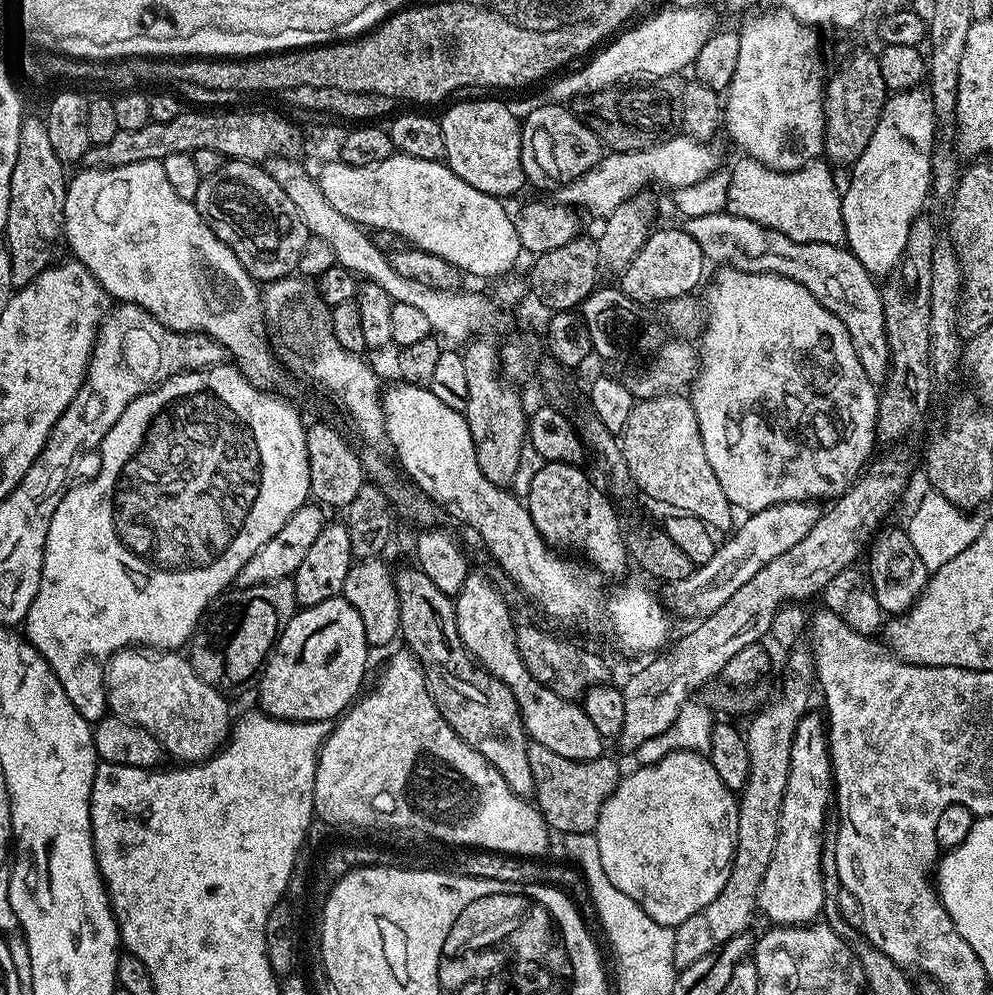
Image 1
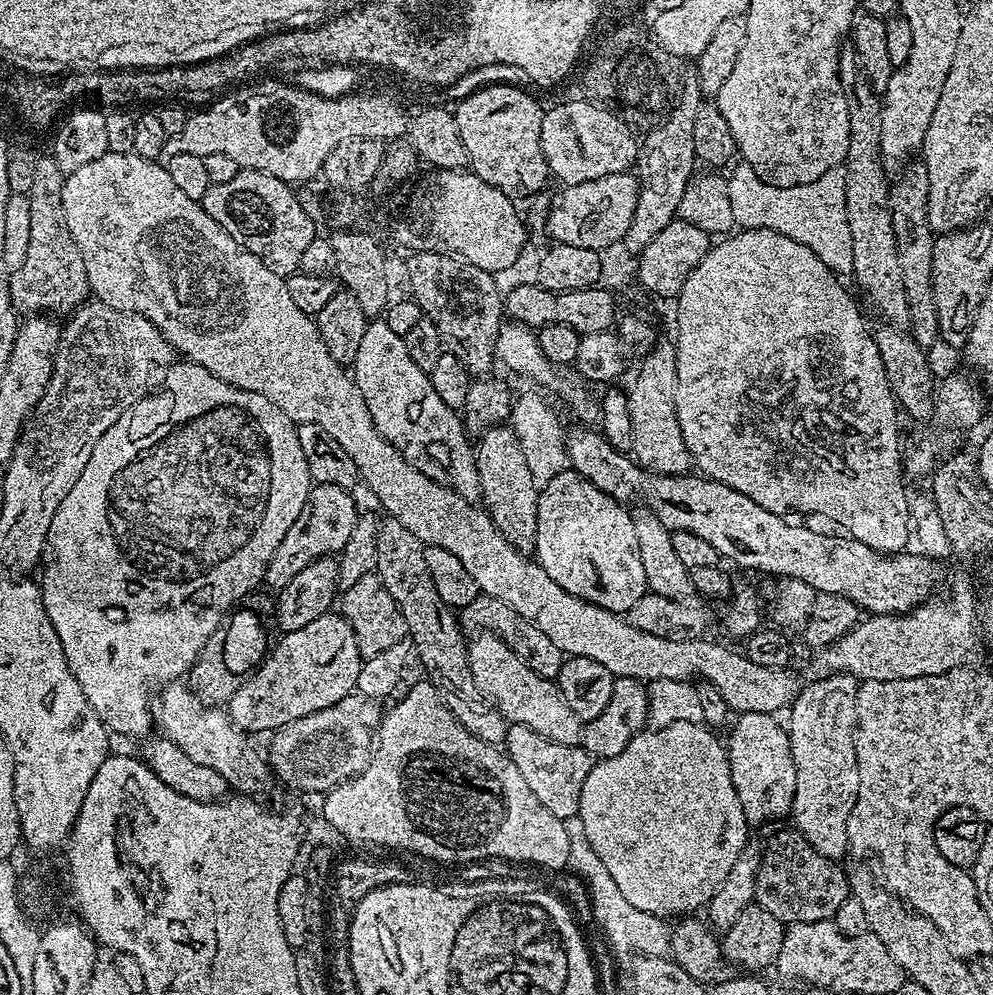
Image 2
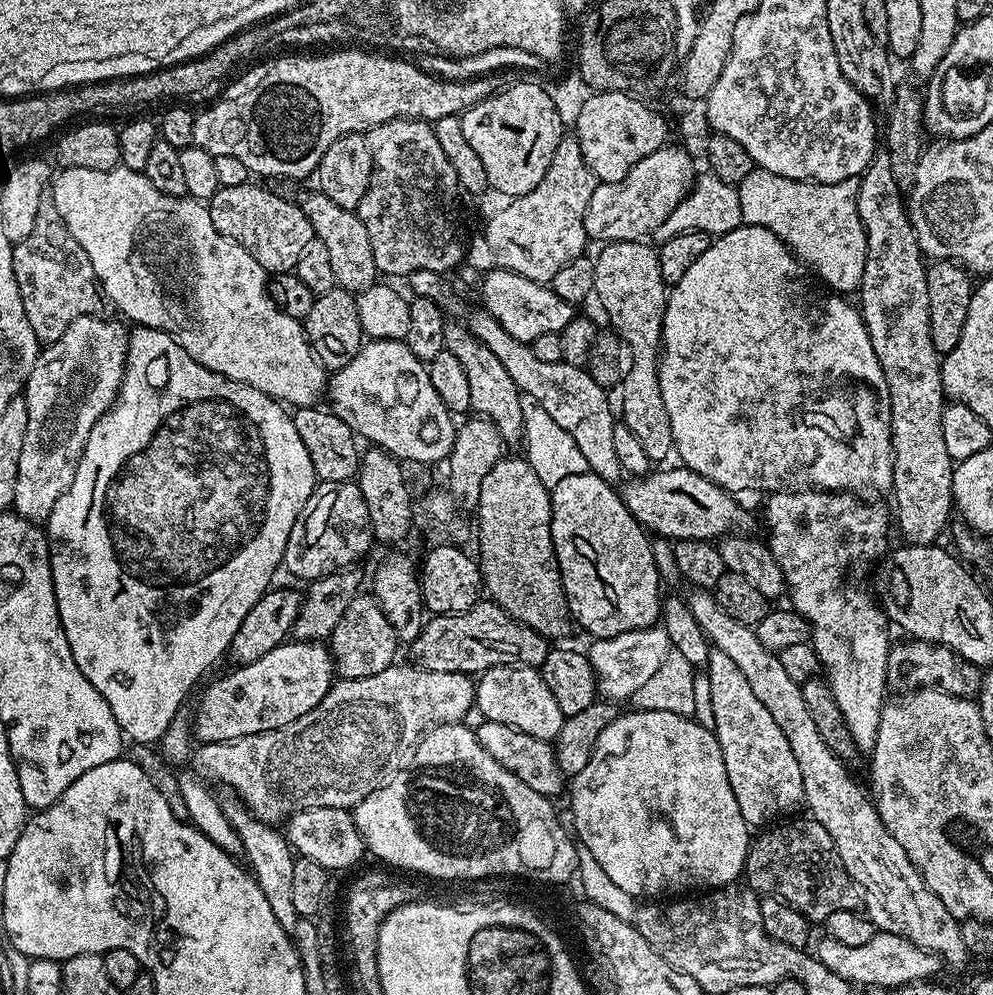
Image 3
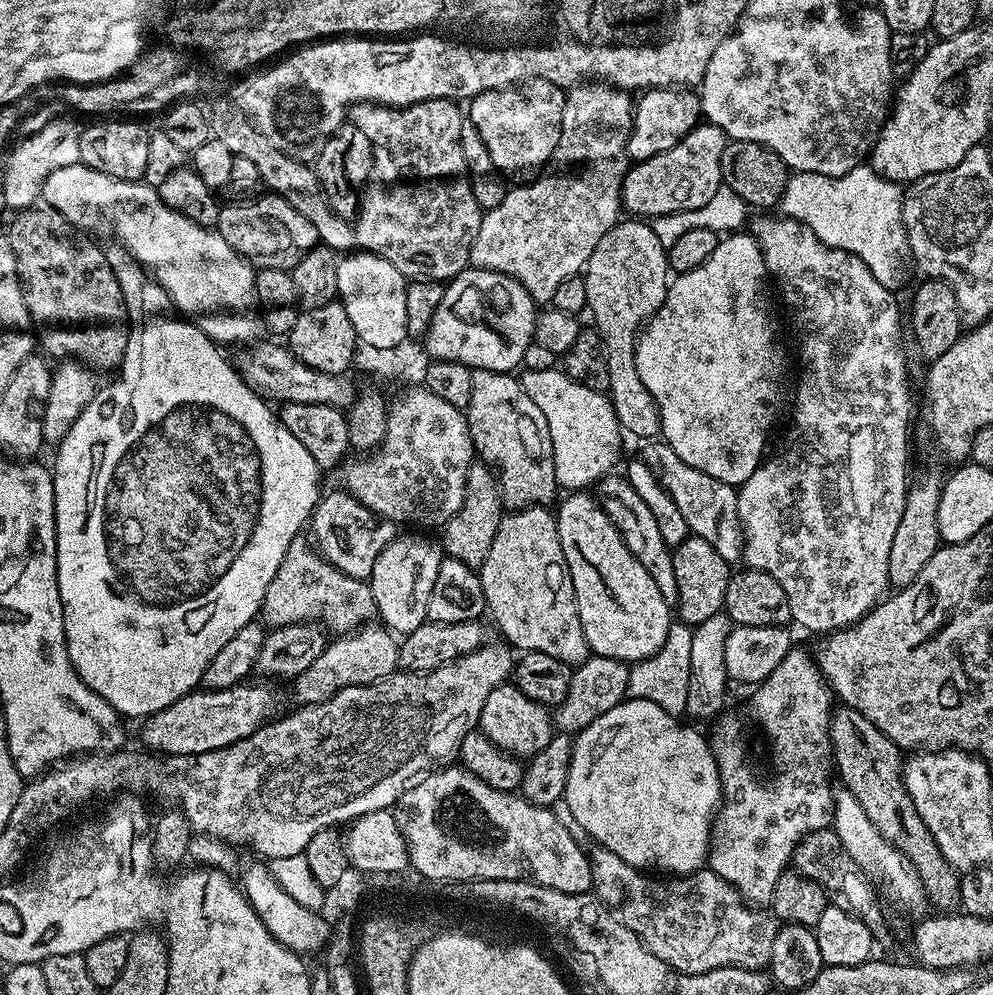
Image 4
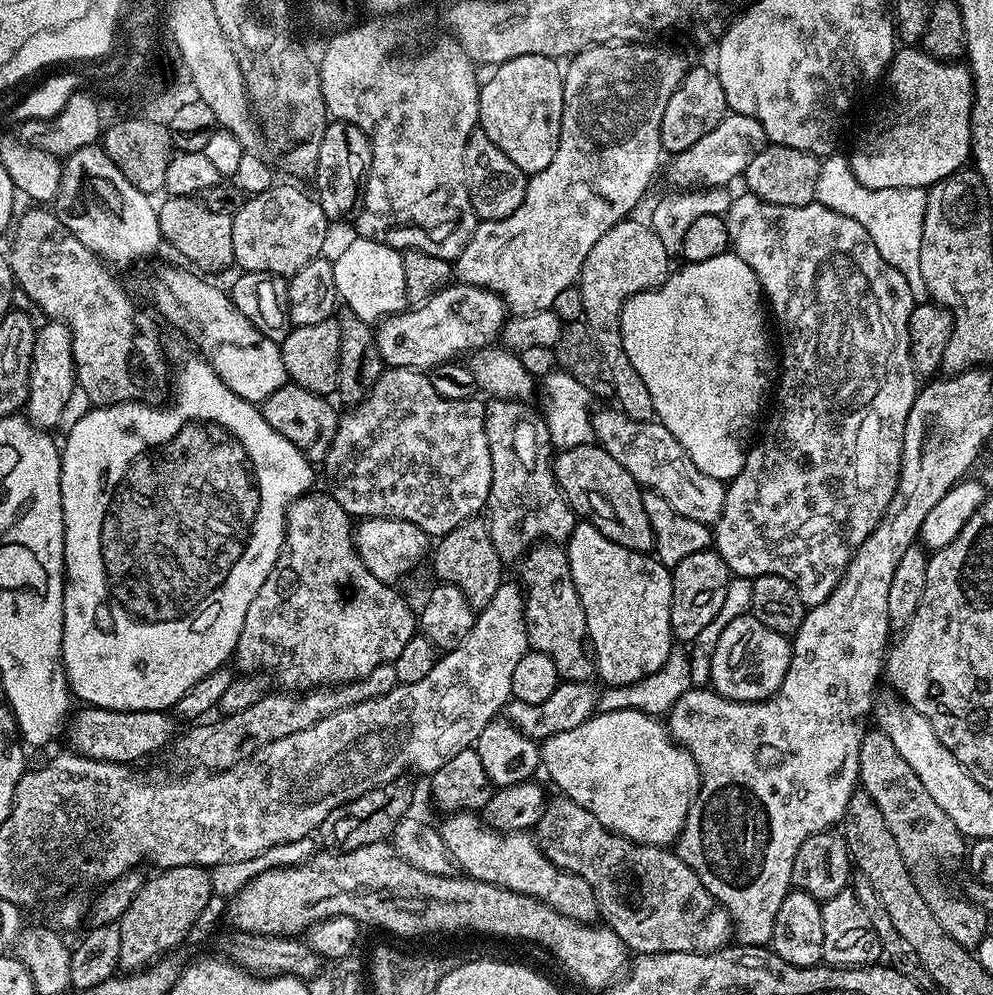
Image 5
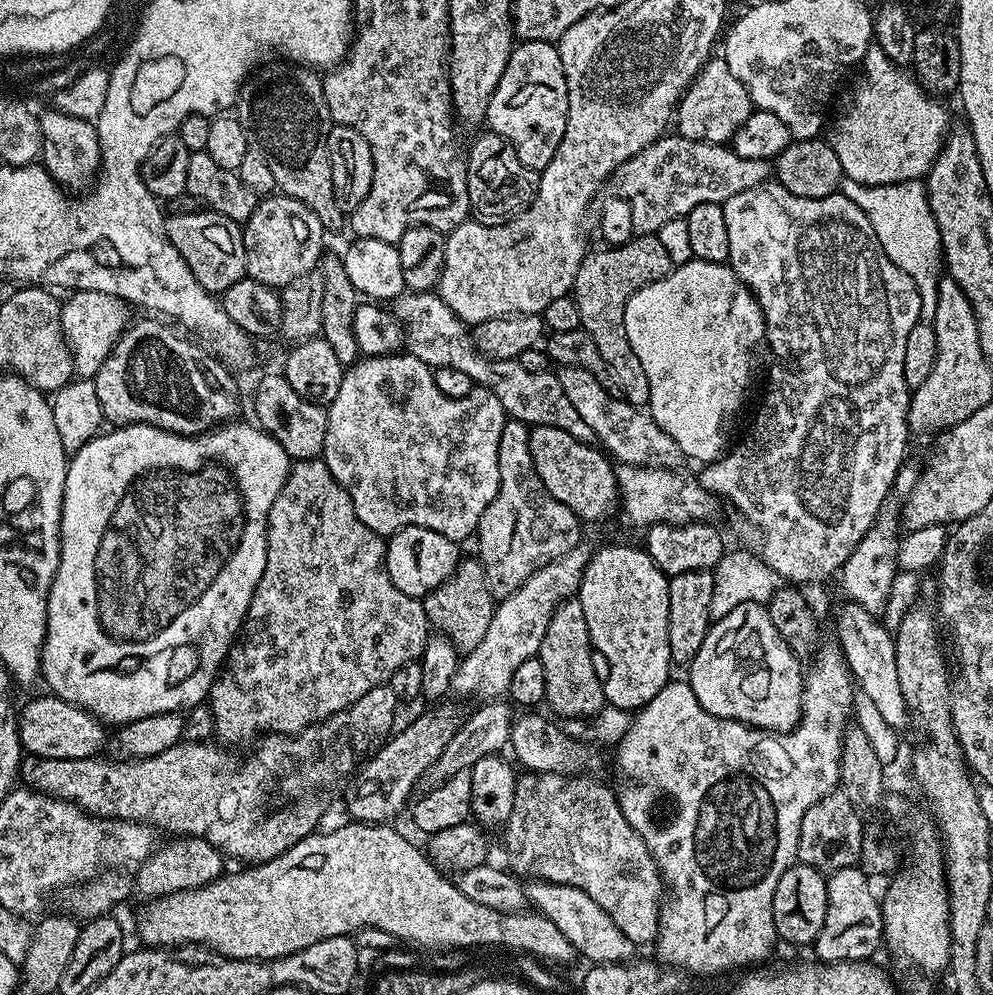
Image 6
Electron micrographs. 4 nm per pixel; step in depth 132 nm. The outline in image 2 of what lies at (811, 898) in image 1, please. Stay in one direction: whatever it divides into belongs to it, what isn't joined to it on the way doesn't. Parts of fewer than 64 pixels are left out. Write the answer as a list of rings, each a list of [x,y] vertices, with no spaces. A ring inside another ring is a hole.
[[[837,674],[834,676],[826,676],[823,678],[813,679],[813,684],[808,684],[799,689],[796,693],[796,699],[790,705],[790,711],[787,713],[788,722],[786,720],[786,729],[789,736],[790,750],[793,754],[794,769],[797,771],[797,789],[794,790],[794,800],[790,820],[793,820],[795,831],[799,832],[804,839],[810,842],[810,846],[814,850],[818,850],[818,854],[822,854],[828,860],[837,862],[843,861],[843,856],[848,848],[848,819],[850,818],[850,810],[856,801],[858,794],[858,758],[856,757],[856,689],[858,681],[855,676],[847,674]]]

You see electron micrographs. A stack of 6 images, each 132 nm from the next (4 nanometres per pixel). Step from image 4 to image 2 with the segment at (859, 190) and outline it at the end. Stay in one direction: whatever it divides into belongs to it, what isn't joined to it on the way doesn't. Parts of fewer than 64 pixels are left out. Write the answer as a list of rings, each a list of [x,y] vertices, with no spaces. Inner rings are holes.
[[[740,162],[732,173],[727,173],[726,179],[729,186],[731,201],[731,213],[735,223],[741,229],[765,228],[777,231],[778,234],[800,242],[814,250],[815,254],[829,267],[831,272],[837,274],[851,273],[854,266],[854,242],[850,238],[850,222],[846,214],[846,186],[844,185],[843,167],[835,167],[826,171],[820,178],[810,182],[808,185],[774,186],[761,180],[750,165]]]

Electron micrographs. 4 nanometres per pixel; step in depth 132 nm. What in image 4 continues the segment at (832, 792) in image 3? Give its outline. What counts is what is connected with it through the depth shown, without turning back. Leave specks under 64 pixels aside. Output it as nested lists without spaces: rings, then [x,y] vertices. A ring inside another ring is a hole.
[[[846,790],[835,793],[831,827],[838,834],[840,845],[844,847],[850,860],[856,862],[869,877],[877,876],[888,887],[894,903],[901,904],[908,912],[926,904],[924,883],[918,870],[912,865],[912,859],[906,854],[900,853],[886,838],[882,838],[882,834],[874,828],[870,818],[866,818],[866,810],[862,810],[862,806],[858,802],[858,798],[854,798],[854,794],[850,794]]]

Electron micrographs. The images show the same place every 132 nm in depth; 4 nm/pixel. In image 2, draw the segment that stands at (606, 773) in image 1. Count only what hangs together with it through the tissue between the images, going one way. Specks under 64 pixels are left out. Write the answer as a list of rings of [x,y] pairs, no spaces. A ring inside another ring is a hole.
[[[509,724],[506,738],[502,745],[503,751],[518,766],[522,779],[530,785],[530,790],[554,818],[564,821],[577,815],[580,811],[582,786],[586,782],[586,774],[590,774],[594,758],[580,744],[563,744],[554,742],[538,730],[530,730],[530,726]]]

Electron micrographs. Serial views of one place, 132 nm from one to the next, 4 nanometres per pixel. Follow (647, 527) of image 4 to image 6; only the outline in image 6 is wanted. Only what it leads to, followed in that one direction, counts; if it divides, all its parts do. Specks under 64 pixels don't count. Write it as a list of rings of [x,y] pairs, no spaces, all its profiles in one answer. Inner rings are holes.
[[[537,424],[530,431],[530,458],[534,458],[534,470],[538,470],[542,486],[584,522],[604,520],[618,508],[616,468],[599,447],[592,446],[558,426]]]

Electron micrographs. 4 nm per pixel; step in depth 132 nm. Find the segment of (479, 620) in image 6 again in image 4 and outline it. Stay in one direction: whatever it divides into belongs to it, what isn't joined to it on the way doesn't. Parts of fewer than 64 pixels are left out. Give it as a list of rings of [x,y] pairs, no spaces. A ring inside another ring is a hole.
[[[483,462],[473,463],[466,478],[466,494],[462,498],[462,506],[442,526],[443,550],[451,559],[466,562],[466,566],[480,569],[486,558],[486,550],[490,550],[490,542],[500,525],[502,501],[500,486],[496,483],[496,474]]]

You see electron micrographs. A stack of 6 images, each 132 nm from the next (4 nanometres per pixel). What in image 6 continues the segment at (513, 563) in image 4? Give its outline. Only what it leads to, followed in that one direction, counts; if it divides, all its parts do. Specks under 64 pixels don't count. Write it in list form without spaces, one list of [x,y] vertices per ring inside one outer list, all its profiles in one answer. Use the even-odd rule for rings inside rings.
[[[579,599],[564,600],[554,610],[546,634],[540,643],[538,653],[542,662],[542,671],[546,674],[547,707],[557,712],[557,717],[570,719],[591,718],[598,715],[606,704],[604,699],[604,681],[601,673],[596,673],[596,664],[592,661],[594,649],[586,626],[586,614],[582,614]]]

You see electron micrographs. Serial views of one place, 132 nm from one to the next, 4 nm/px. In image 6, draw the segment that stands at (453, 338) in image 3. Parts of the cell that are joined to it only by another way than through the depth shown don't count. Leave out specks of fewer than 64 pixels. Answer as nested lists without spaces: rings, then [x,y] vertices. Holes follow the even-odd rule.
[[[505,419],[502,442],[498,444],[498,470],[498,494],[494,494],[494,502],[486,506],[474,541],[480,547],[478,559],[484,567],[490,594],[502,601],[514,594],[530,574],[578,547],[582,543],[582,521],[542,486],[538,470],[534,470],[534,458],[530,458],[530,428],[523,420]]]

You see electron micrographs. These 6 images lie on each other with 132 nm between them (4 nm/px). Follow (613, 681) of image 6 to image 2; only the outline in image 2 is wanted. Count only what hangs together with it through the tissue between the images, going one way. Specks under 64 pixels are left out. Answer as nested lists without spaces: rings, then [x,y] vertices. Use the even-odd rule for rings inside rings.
[[[574,471],[563,472],[550,478],[548,484],[540,488],[538,498],[538,530],[534,559],[562,590],[596,604],[611,612],[627,614],[643,596],[647,596],[648,583],[646,569],[638,554],[638,538],[634,534],[632,512],[621,501],[608,496],[594,482],[582,478]]]

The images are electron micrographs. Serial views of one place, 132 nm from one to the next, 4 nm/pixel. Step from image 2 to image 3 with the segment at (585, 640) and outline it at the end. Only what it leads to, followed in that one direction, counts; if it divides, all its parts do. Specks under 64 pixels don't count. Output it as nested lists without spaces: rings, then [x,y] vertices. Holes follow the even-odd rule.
[[[117,166],[111,172],[64,168],[61,173],[61,176],[57,180],[55,177],[50,184],[50,195],[54,206],[58,206],[58,214],[62,214],[62,222],[66,222],[66,226],[70,230],[70,234],[74,234],[78,246],[82,246],[82,250],[86,250],[86,258],[90,258],[90,266],[94,266],[96,280],[100,284],[100,291],[106,297],[107,303],[109,300],[121,312],[119,315],[125,321],[133,320],[131,322],[133,325],[162,330],[166,334],[170,334],[182,346],[182,350],[186,350],[186,354],[190,354],[190,358],[194,358],[194,362],[198,362],[226,378],[254,386],[272,397],[273,400],[296,408],[311,408],[321,403],[326,392],[326,369],[316,359],[312,347],[308,345],[308,339],[304,337],[303,323],[290,318],[290,314],[283,312],[272,301],[268,293],[269,273],[264,271],[264,267],[241,244],[234,242],[229,236],[223,236],[216,229],[207,207],[201,201],[188,196],[163,196],[144,177],[143,172],[135,172],[123,166]]]

